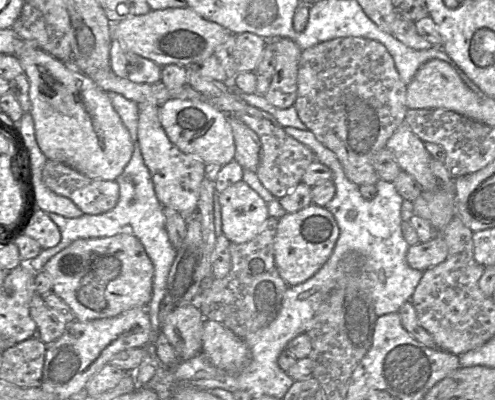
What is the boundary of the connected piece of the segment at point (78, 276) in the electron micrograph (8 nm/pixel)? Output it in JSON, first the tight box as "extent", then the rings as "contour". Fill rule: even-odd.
{"extent":[43,235,154,321],"contour":[[[133,235],[77,239],[54,255],[43,270],[52,283],[52,291],[72,309],[78,321],[110,318],[134,307],[147,307],[152,298],[154,267],[142,243]]]}

